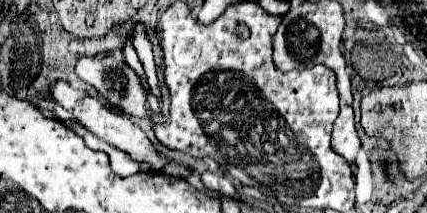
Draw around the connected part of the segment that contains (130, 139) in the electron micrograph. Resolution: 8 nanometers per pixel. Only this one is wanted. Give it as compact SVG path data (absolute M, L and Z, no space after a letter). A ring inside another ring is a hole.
M52 81L50 87L48 87L48 91L50 91L50 97L52 97L56 103L60 103L66 111L70 111L72 117L74 117L80 125L84 125L90 133L94 133L98 139L110 143L110 145L116 147L116 149L126 151L126 153L132 155L132 159L136 159L136 161L148 161L148 163L152 165L152 171L160 171L160 169L168 163L168 159L158 157L154 145L150 143L150 139L142 133L142 129L140 129L138 125L134 125L134 123L132 123L130 119L126 119L124 115L106 109L98 99L94 99L94 97L82 93L82 91L72 89L66 81Z

